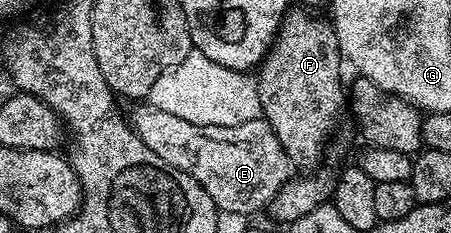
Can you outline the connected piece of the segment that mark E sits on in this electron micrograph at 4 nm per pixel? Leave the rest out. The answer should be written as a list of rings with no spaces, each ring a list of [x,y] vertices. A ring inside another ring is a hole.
[[[136,105],[130,111],[132,129],[149,149],[154,149],[162,161],[169,163],[174,169],[186,173],[206,193],[210,193],[210,201],[214,201],[217,212],[228,215],[252,215],[255,211],[263,212],[278,193],[278,189],[290,178],[290,160],[282,149],[278,137],[272,132],[268,120],[261,117],[254,121],[242,121],[238,125],[194,125],[190,121],[182,121],[182,117],[174,117],[174,113],[162,113],[162,109],[147,105]]]

